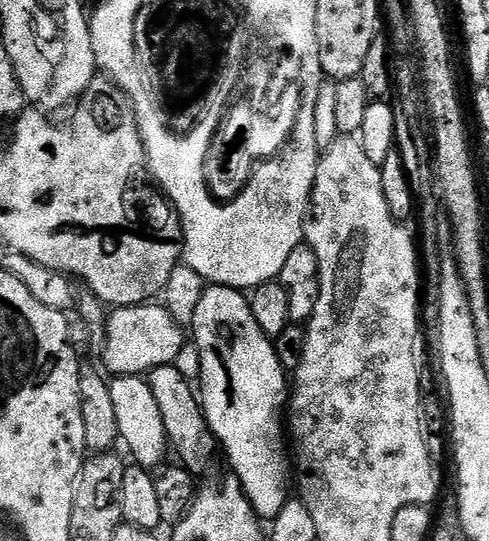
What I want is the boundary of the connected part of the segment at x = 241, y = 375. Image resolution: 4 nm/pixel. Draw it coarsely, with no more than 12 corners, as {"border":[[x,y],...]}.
{"border":[[209,285],[190,334],[208,427],[261,519],[290,500],[290,382],[251,301]]}

